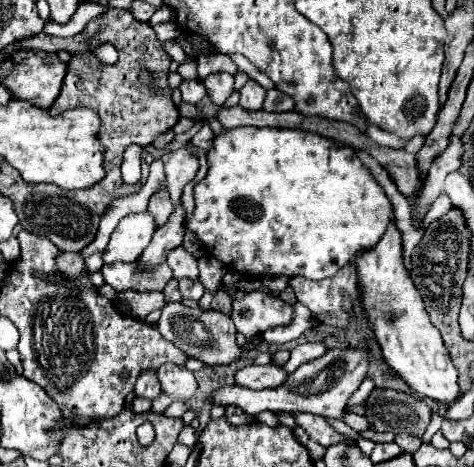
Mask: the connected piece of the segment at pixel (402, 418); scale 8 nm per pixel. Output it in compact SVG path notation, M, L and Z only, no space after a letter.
M379 388L367 398L365 418L369 420L371 430L377 434L407 432L421 438L429 424L431 408L425 400L419 400L411 394Z

